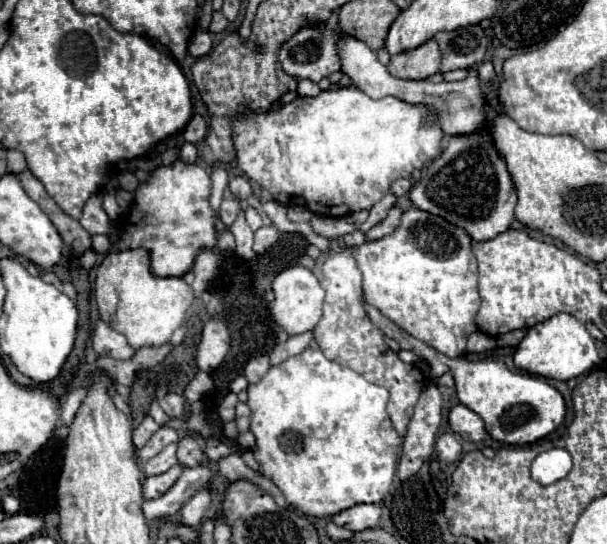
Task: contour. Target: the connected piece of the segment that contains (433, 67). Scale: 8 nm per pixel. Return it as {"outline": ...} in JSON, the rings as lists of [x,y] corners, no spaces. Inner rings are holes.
{"outline":[[[434,39],[424,45],[398,53],[390,59],[388,71],[398,79],[428,79],[440,69],[440,49]]]}

